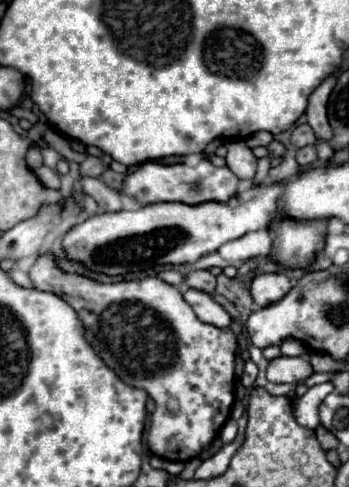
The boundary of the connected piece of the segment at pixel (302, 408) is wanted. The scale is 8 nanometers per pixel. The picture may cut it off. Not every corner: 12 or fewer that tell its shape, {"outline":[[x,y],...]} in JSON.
{"outline":[[333,384],[309,388],[295,404],[295,418],[305,428],[319,426],[319,404]]}

